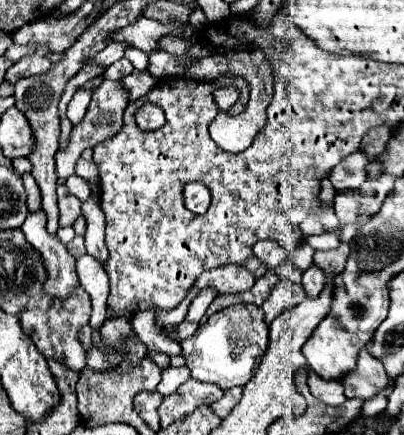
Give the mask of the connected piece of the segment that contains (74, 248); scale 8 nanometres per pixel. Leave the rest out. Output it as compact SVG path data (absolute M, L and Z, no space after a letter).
M76 235L68 244L67 248L69 253L75 257L78 258L81 255L86 254L86 247L85 247L85 241L83 236Z

